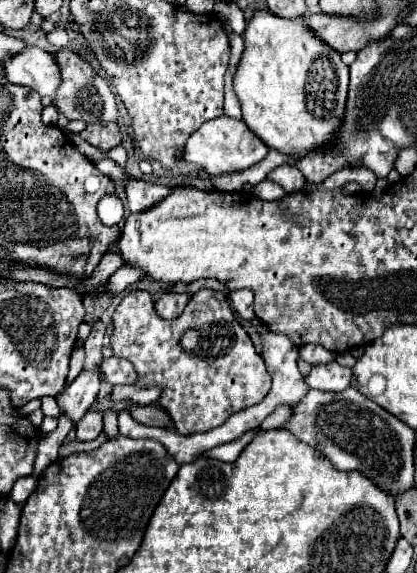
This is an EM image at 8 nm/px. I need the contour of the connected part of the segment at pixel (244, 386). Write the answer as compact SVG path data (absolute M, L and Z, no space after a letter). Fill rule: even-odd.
M147 291L129 293L113 315L111 349L115 357L133 363L139 377L137 385L157 383L163 387L159 405L171 415L175 429L183 435L219 427L231 413L263 401L271 389L271 377L261 355L235 319L231 303L221 291L197 291L191 295L185 311L173 321L165 321L155 313ZM193 333L197 335L197 343L185 349L185 341Z

